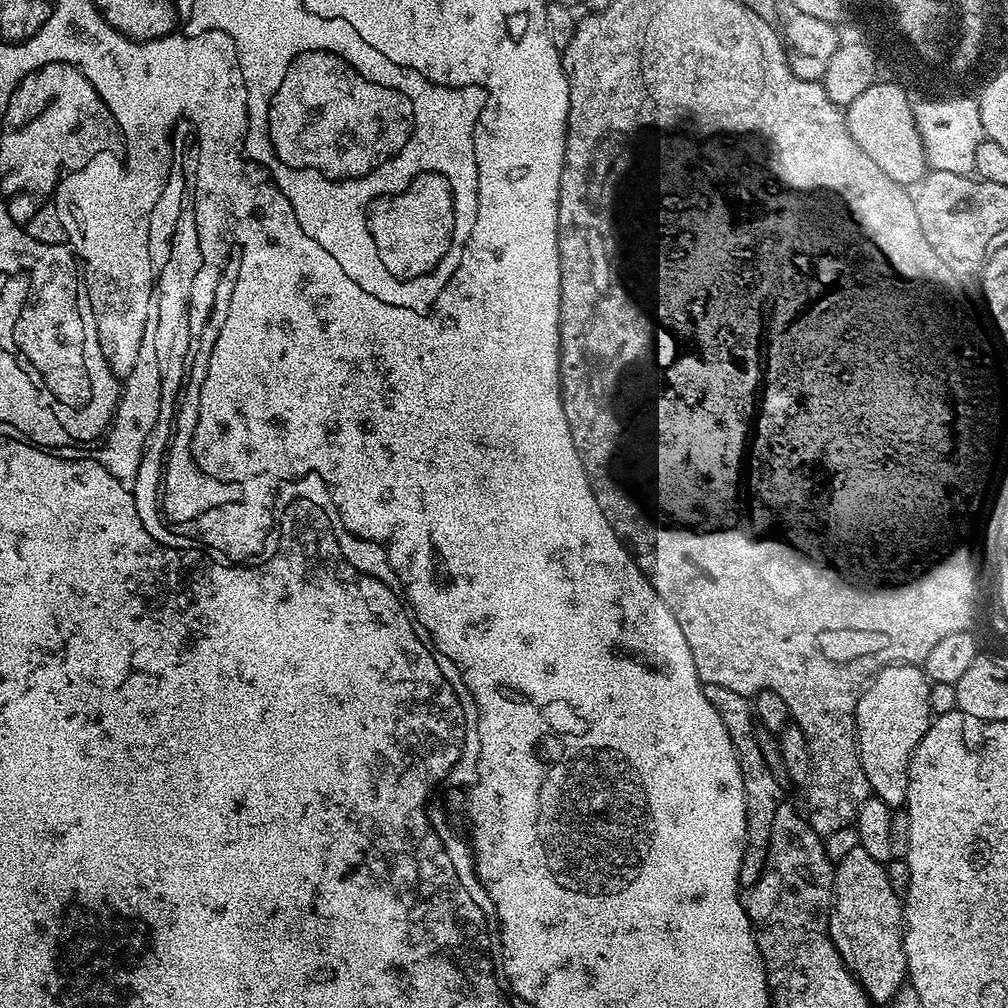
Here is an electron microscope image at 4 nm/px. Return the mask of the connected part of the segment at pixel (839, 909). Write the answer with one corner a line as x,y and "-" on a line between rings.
855,848
846,854
846,858
835,861
832,877
832,894
834,903
830,909
828,931
832,934
832,941
840,956
862,986
862,990
872,1001
873,1005
886,1006
898,994
900,988
905,987
908,975
908,963
904,953
904,909
901,893
890,886
888,869
878,863
866,850

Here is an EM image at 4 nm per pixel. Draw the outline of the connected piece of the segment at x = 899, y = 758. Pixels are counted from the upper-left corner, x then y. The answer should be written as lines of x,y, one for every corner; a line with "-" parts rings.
892,664
873,676
856,707
856,747
862,770
866,770
866,782
870,782
871,795
893,810
907,801
910,758
934,719
928,701
929,687
923,667

